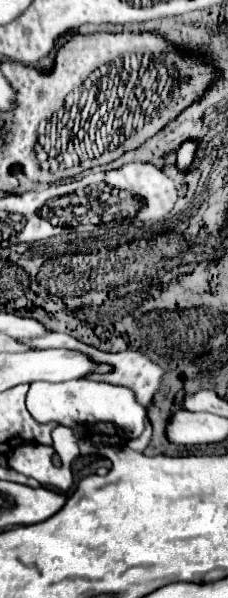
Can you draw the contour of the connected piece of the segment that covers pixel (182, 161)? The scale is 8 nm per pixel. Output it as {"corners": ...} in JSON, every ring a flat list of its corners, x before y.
{"corners":[[186,140,178,148,178,152,176,152,176,166,178,166,178,170,188,170,190,168,190,164,192,164,192,160,196,156,196,148,198,148,196,140]]}

